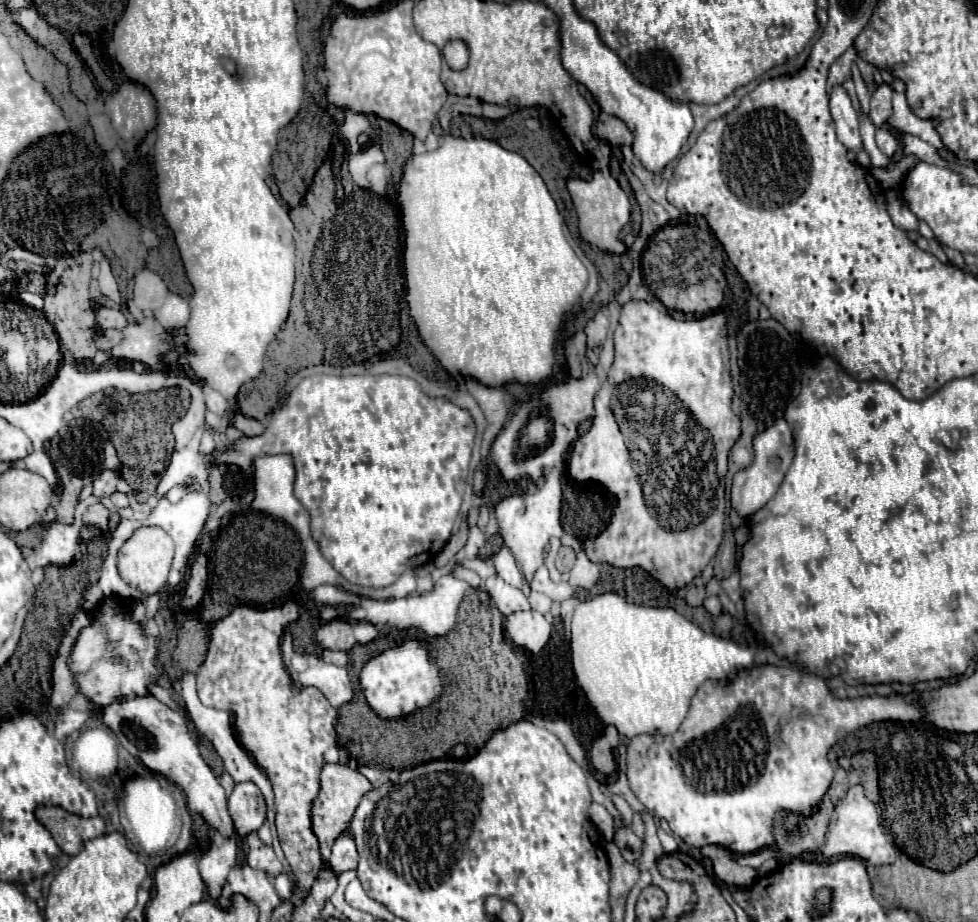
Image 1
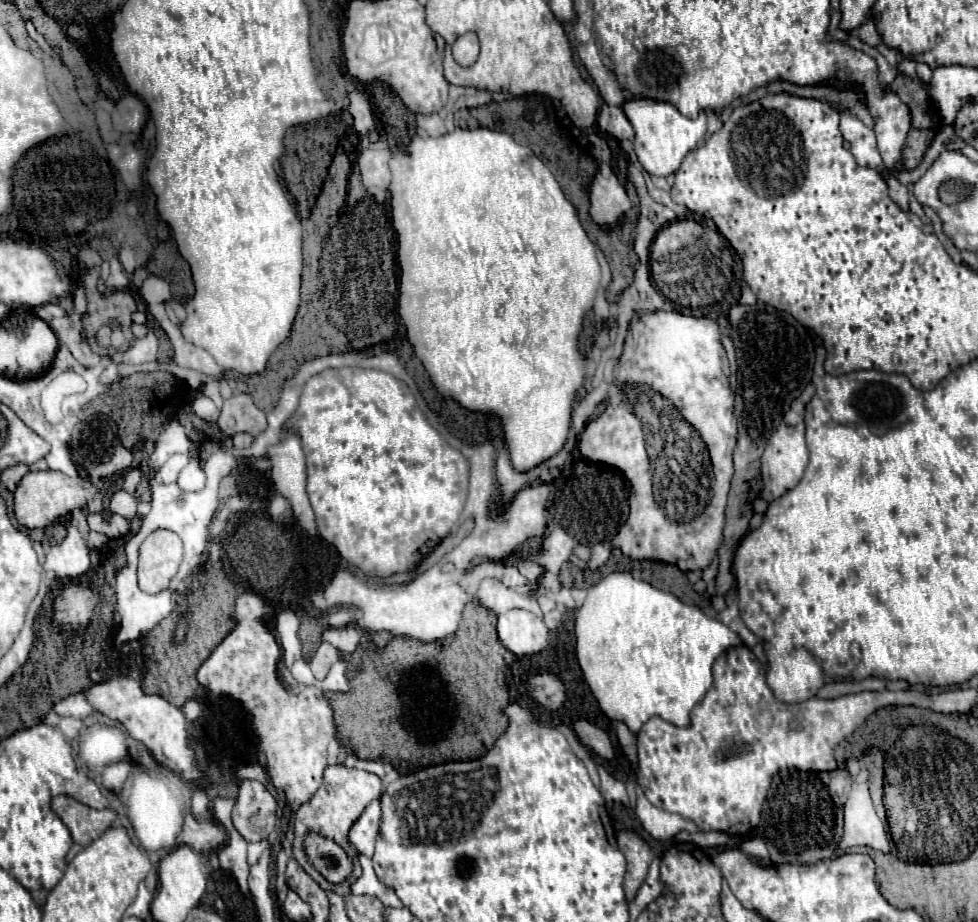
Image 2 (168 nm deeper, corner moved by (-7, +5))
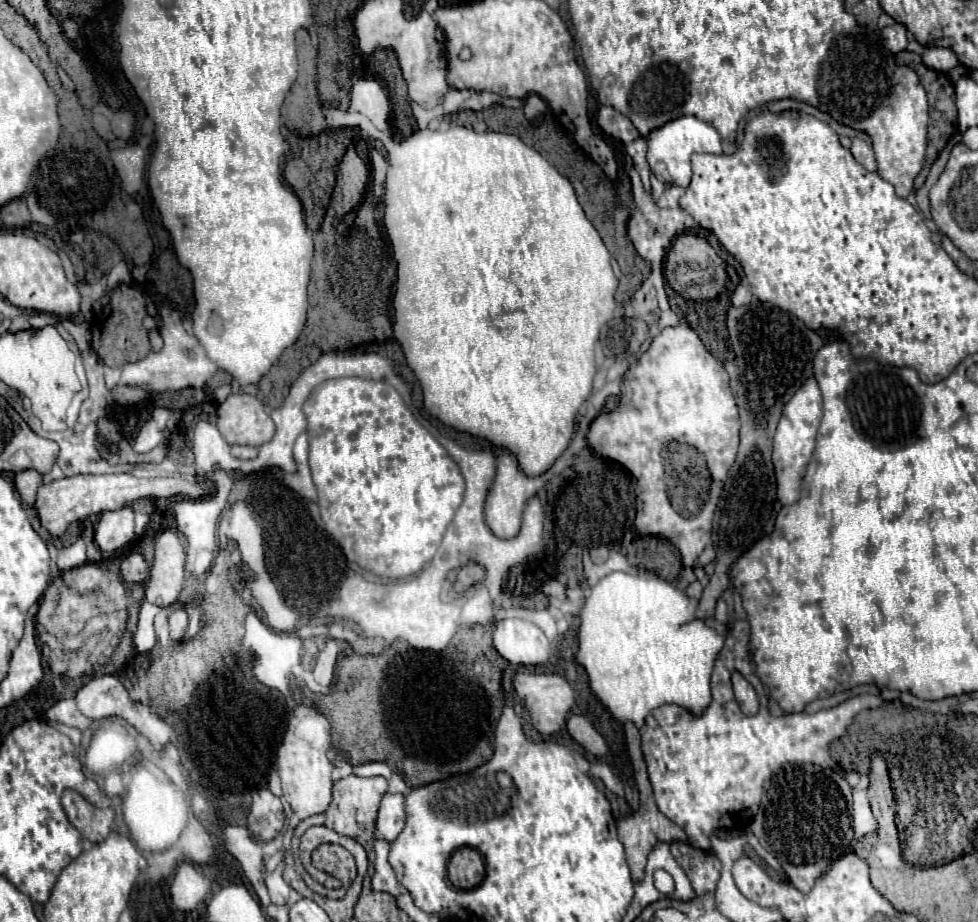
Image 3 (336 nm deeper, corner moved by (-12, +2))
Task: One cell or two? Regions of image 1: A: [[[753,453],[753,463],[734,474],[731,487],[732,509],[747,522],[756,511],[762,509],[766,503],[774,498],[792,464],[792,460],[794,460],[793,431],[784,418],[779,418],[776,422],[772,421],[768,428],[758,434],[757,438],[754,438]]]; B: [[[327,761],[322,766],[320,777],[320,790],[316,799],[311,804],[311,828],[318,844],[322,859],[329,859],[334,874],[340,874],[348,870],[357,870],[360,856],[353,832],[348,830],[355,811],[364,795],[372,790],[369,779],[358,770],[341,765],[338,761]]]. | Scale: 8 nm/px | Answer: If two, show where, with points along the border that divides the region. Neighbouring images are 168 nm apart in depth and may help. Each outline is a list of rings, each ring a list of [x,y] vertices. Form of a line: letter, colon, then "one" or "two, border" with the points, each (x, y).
A: one
B: two, border (347, 829), (333, 841), (329, 859)

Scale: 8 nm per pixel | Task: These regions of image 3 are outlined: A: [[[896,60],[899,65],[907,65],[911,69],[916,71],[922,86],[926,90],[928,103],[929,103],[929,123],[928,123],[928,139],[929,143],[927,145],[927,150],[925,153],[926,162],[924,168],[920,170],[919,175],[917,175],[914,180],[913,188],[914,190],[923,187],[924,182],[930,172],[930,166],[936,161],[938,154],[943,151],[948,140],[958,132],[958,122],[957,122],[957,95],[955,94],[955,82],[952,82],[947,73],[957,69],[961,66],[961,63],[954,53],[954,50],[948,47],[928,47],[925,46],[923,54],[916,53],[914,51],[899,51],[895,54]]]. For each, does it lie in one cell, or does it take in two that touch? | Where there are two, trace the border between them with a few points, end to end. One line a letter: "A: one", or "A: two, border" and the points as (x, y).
A: two, border (921, 54), (922, 61), (927, 66), (946, 73)

